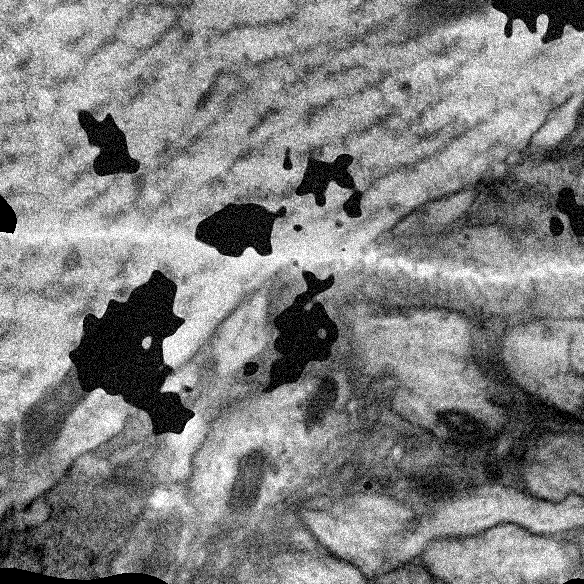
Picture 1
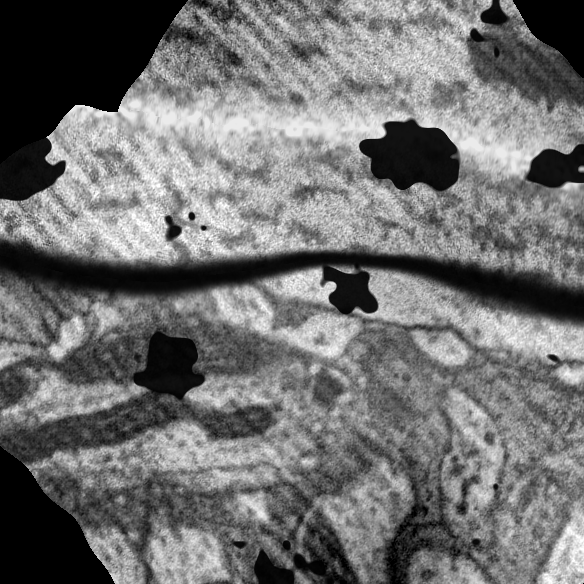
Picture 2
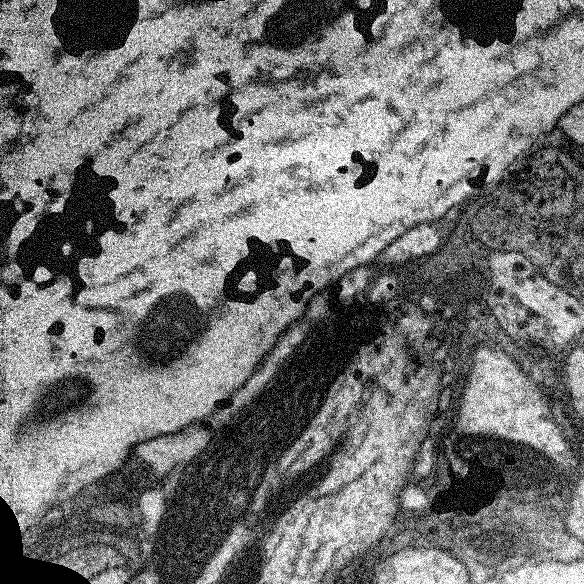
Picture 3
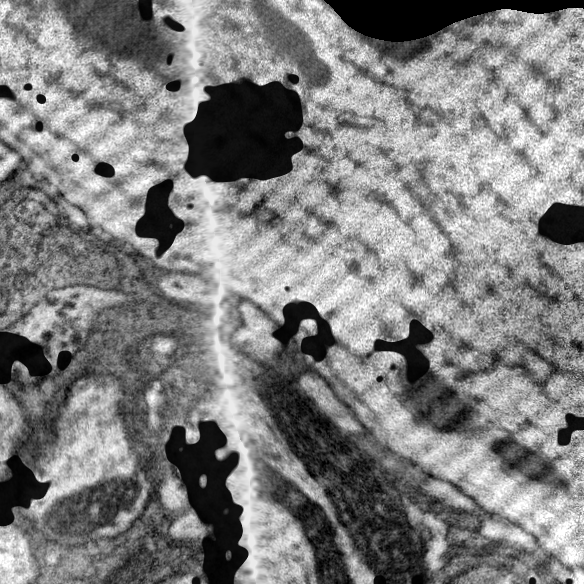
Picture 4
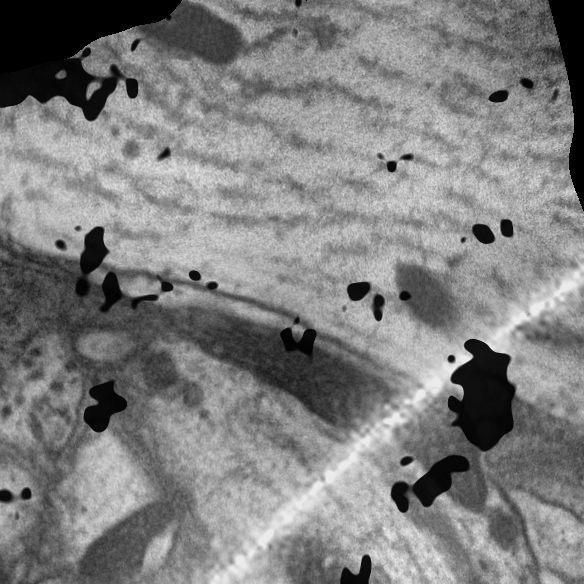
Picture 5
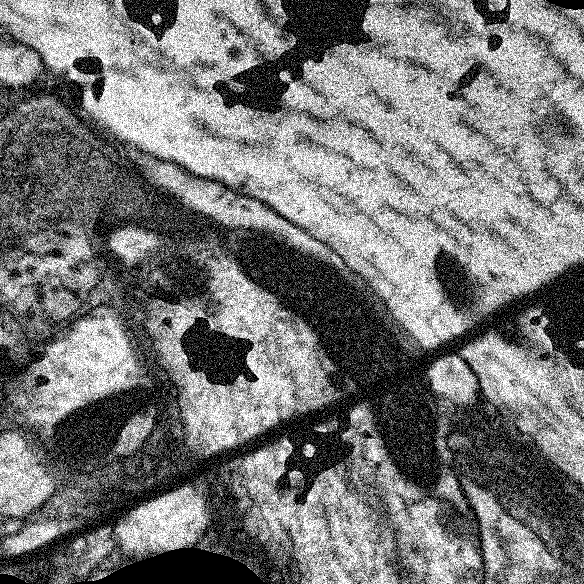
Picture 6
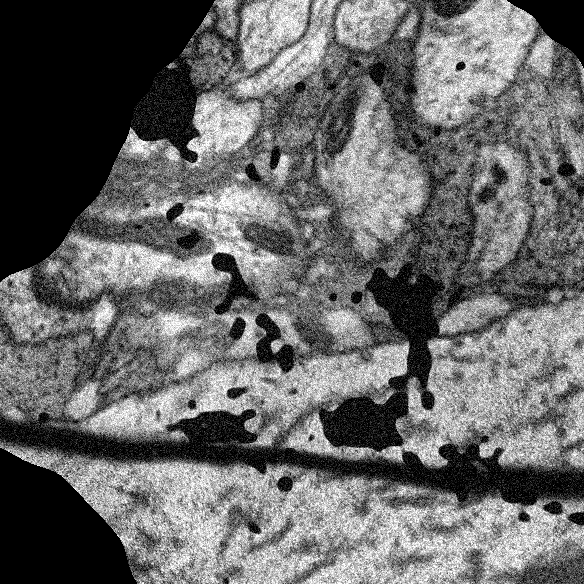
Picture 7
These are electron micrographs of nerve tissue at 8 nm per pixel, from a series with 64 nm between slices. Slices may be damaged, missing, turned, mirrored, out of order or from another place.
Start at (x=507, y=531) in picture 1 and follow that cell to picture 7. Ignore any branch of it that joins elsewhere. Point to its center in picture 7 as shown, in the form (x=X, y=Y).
(x=281, y=8)

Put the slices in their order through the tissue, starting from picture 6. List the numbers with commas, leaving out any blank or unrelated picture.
6, 5, 3, 4, 2, 7, 1

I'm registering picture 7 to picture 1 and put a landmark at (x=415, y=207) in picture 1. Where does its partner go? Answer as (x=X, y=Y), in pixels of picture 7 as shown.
(x=466, y=333)

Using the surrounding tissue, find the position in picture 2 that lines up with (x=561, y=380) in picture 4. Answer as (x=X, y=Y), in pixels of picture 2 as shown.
(x=121, y=177)

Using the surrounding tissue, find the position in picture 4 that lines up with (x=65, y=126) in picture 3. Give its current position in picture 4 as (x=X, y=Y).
(x=529, y=165)

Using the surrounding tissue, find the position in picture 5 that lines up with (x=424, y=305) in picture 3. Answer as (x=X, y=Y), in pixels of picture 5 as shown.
(x=165, y=348)

